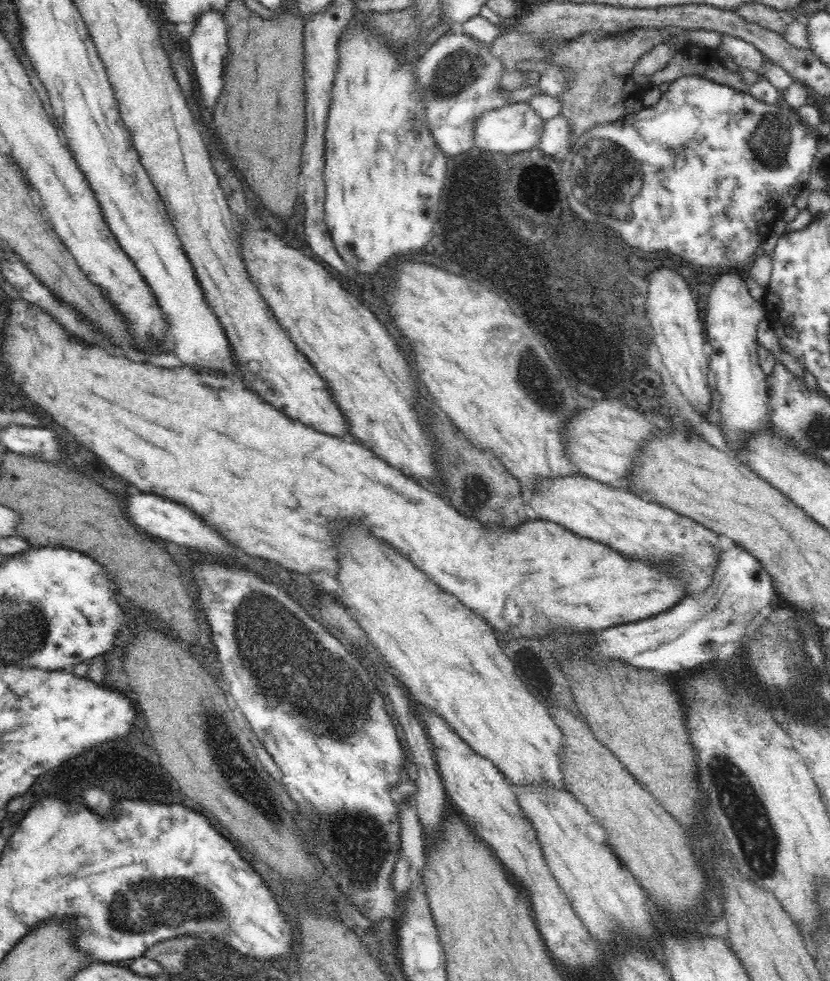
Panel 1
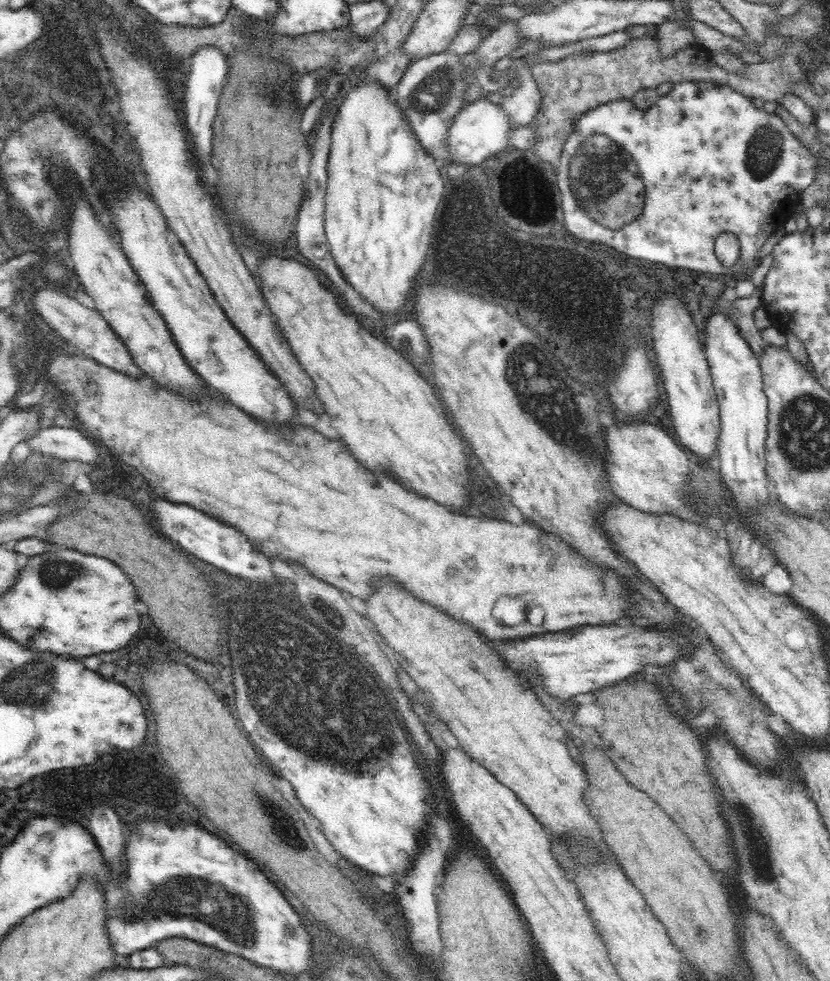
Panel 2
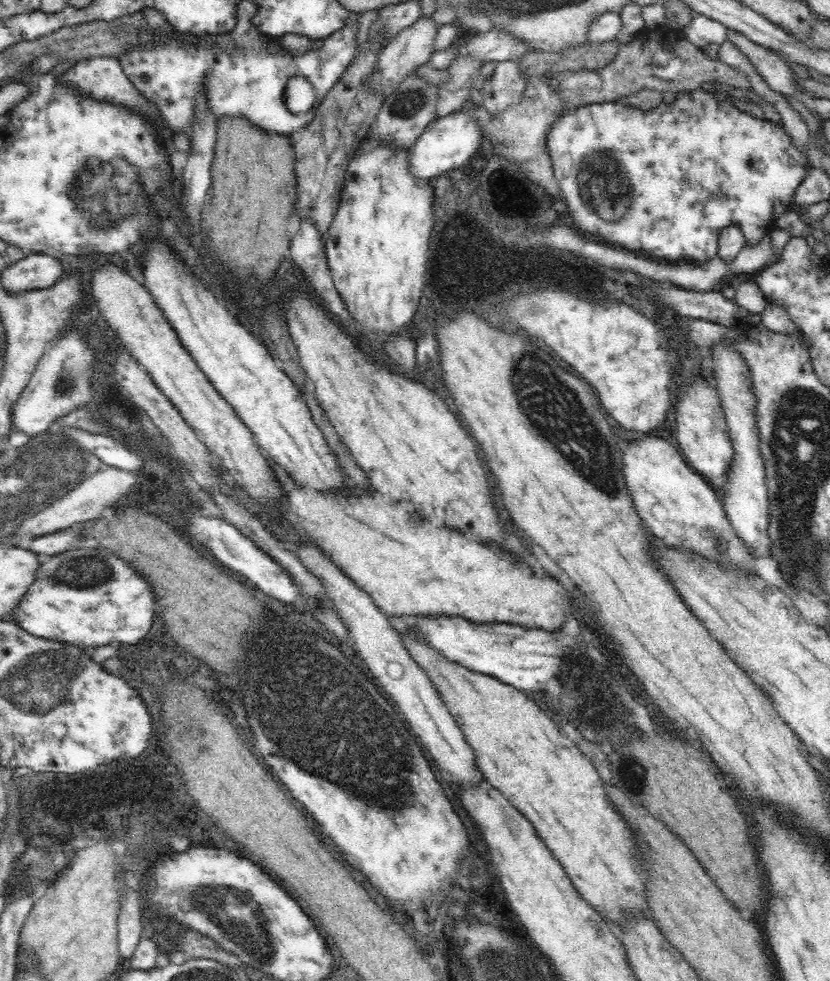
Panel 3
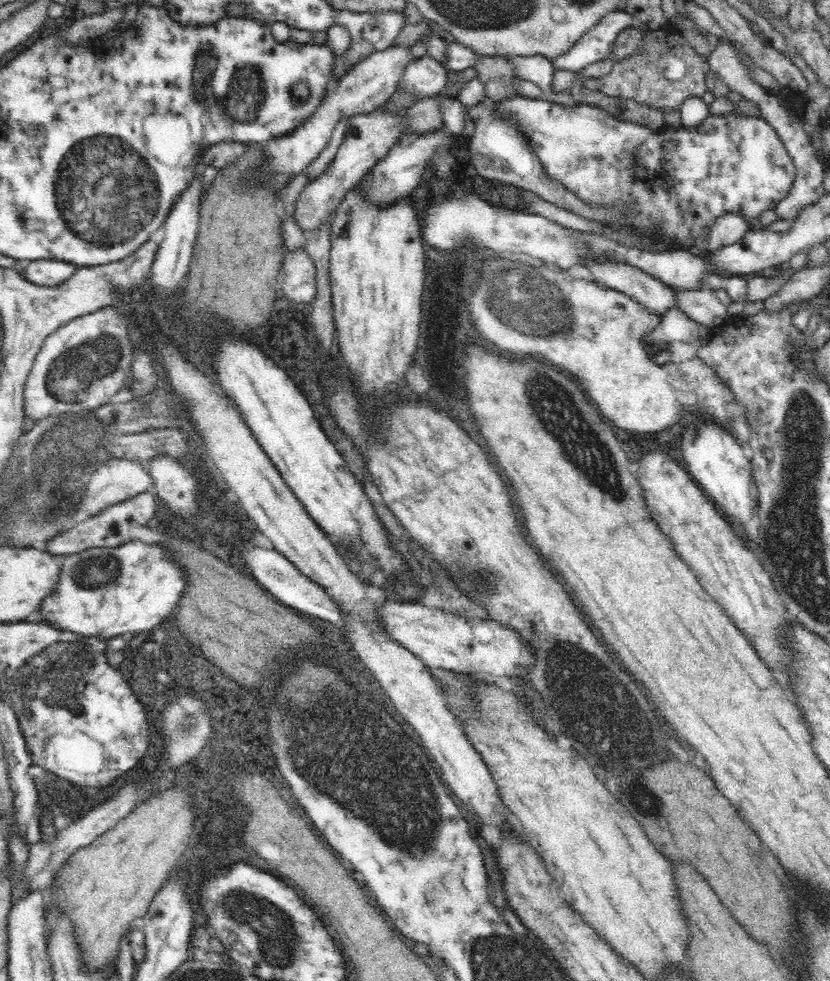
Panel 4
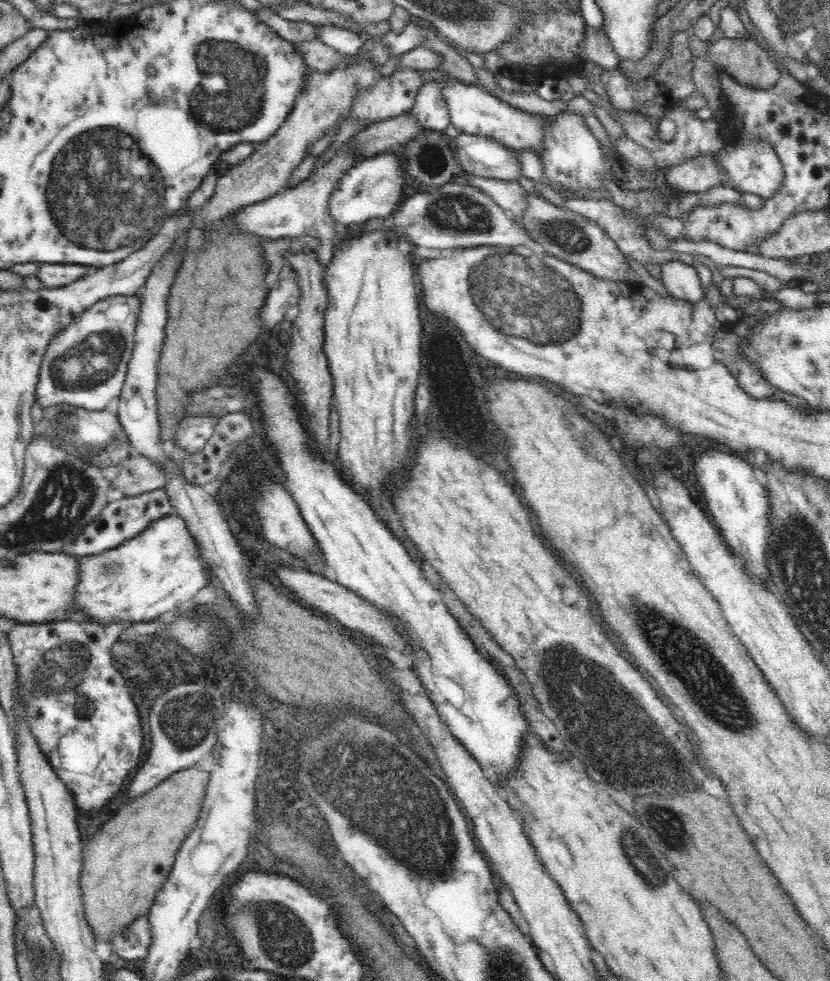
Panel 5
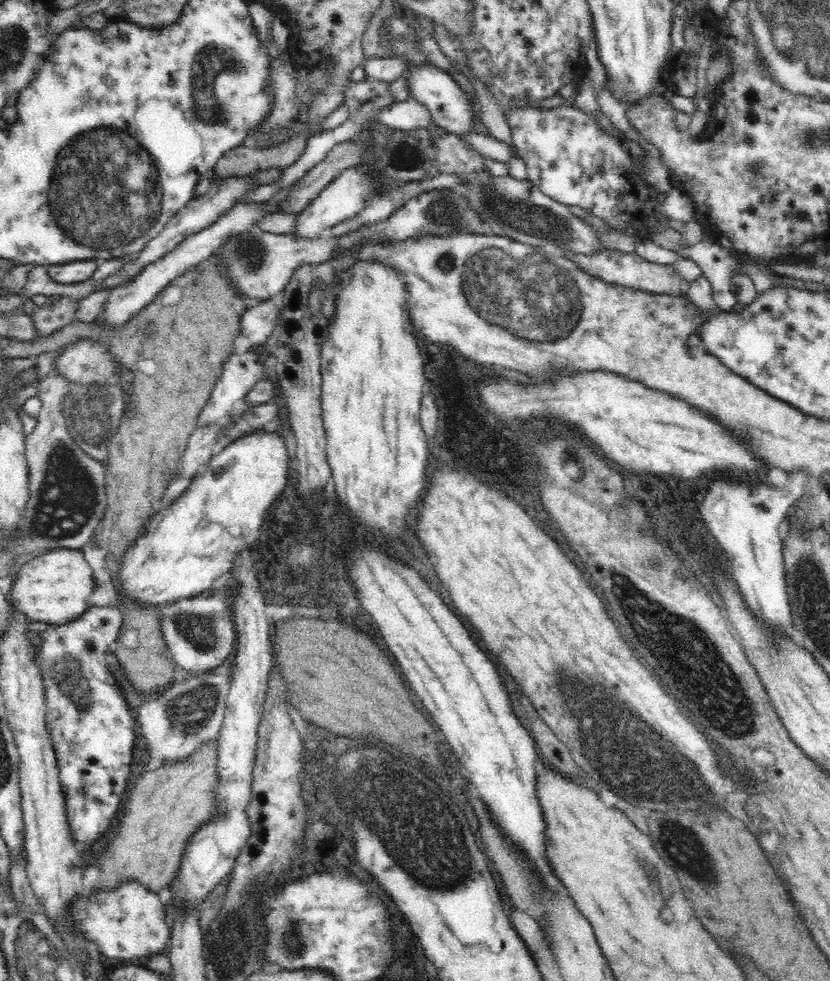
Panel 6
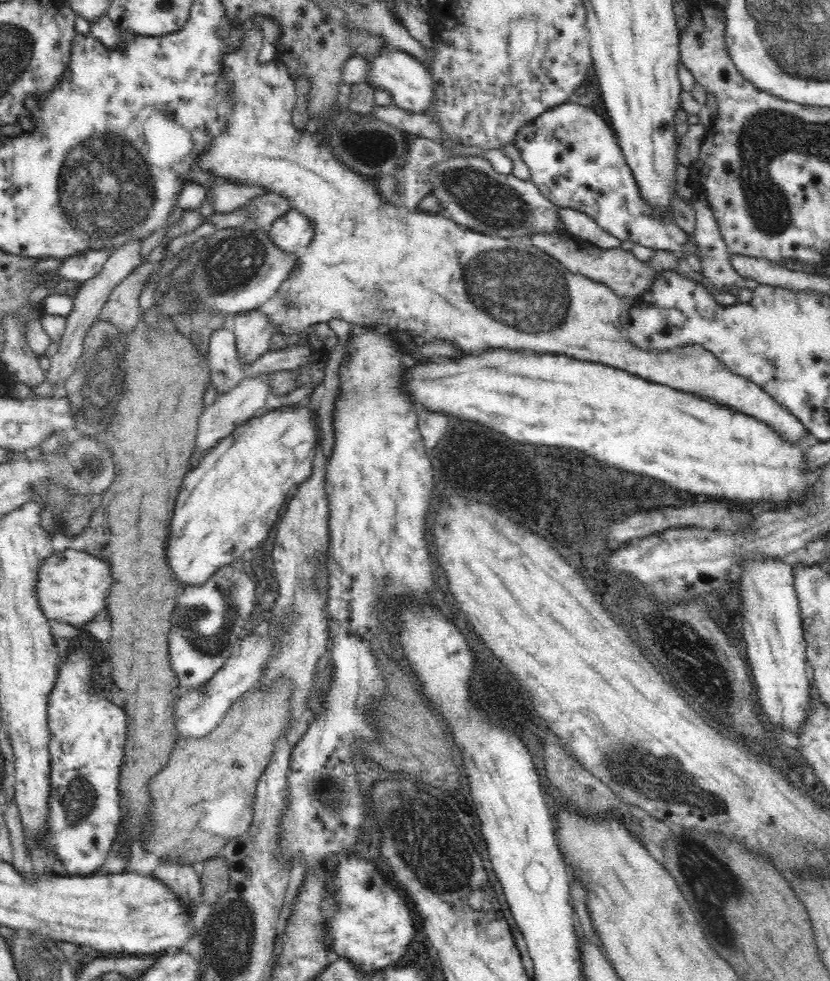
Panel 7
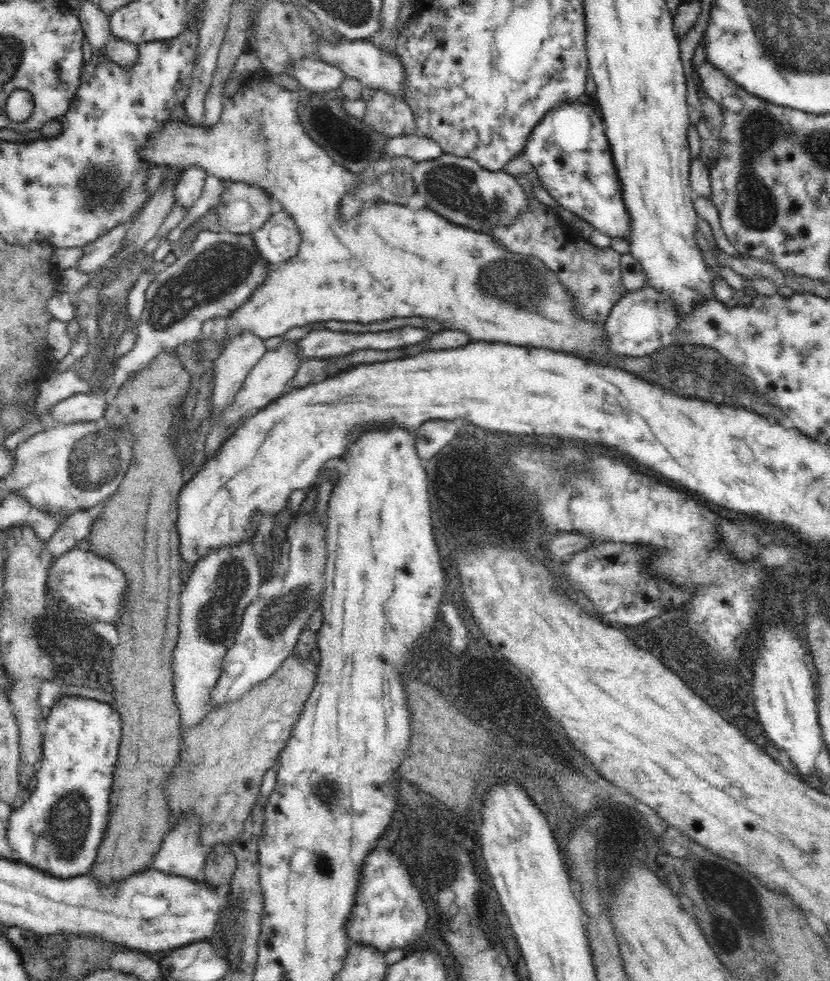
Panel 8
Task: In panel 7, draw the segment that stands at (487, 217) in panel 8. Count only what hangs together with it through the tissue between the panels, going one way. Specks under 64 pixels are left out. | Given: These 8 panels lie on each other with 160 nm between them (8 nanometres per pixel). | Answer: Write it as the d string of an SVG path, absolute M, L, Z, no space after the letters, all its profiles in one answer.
M478 156L448 157L429 172L429 181L432 194L439 200L444 213L449 214L454 222L467 229L500 238L523 241L531 232L555 233L558 231L562 235L569 234L565 230L565 224L560 220L558 206L542 196L538 187L531 180L516 178L512 173L509 175L500 174L494 171L492 164L487 159Z

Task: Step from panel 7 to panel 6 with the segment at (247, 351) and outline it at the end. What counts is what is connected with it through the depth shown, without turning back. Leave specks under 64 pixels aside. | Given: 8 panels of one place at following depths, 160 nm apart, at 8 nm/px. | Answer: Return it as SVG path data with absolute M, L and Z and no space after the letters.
M271 300L251 303L241 316L241 334L249 338L252 344L266 343L280 319L279 312Z

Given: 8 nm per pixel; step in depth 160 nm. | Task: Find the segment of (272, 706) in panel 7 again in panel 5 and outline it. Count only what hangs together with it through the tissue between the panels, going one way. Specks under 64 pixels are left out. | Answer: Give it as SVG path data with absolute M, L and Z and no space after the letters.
M195 766L177 772L120 809L102 826L102 830L94 832L92 839L82 843L82 870L78 876L78 886L84 919L95 940L98 938L113 945L116 936L124 935L139 918L147 916L157 890L172 870L177 852L197 823L208 780L209 772L200 771Z

